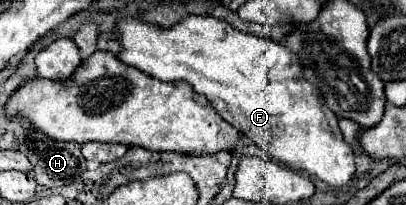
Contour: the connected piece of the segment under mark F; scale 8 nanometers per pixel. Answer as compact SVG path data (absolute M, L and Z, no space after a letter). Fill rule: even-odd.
M125 17L117 23L117 41L123 45L119 59L131 67L137 67L159 81L185 81L197 93L205 95L215 111L243 135L253 139L277 161L307 171L331 187L347 185L355 175L355 155L351 145L345 143L337 125L337 115L327 107L321 91L311 85L303 75L301 59L287 47L257 35L247 35L215 17L185 17L171 29L159 29L153 23L141 23Z

